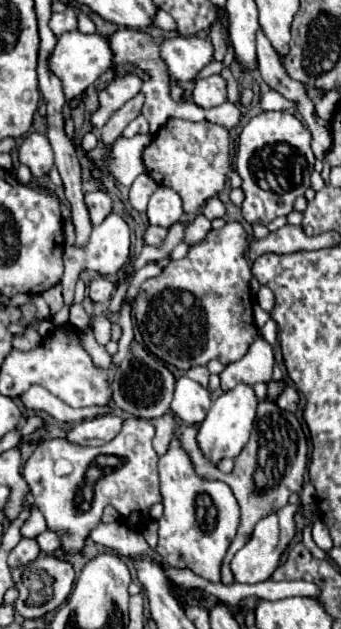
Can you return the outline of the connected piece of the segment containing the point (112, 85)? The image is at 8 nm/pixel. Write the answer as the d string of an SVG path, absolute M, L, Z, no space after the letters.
M133 74L119 78L119 80L111 80L107 84L107 88L99 94L101 108L99 108L99 112L95 112L91 116L93 126L97 130L101 130L115 110L119 110L125 102L129 102L133 96L137 96L141 92L141 86L143 86L143 82Z

